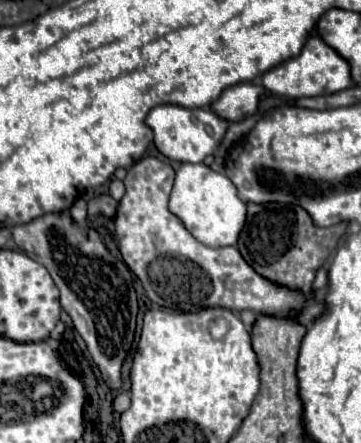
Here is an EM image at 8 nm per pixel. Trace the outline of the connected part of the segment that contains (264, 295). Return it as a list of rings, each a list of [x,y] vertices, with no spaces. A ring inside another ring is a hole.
[[[146,156],[128,170],[124,178],[126,194],[122,196],[116,212],[116,238],[120,254],[128,268],[140,278],[144,292],[152,302],[172,310],[178,308],[182,312],[192,312],[192,304],[198,308],[220,306],[232,312],[252,310],[254,314],[292,318],[302,326],[312,324],[326,312],[326,304],[316,298],[314,290],[306,296],[302,290],[290,290],[276,282],[268,282],[268,278],[256,274],[256,270],[244,262],[242,254],[234,246],[208,248],[200,244],[168,210],[172,184],[174,168],[158,158]],[[292,310],[296,316],[292,316]]]

